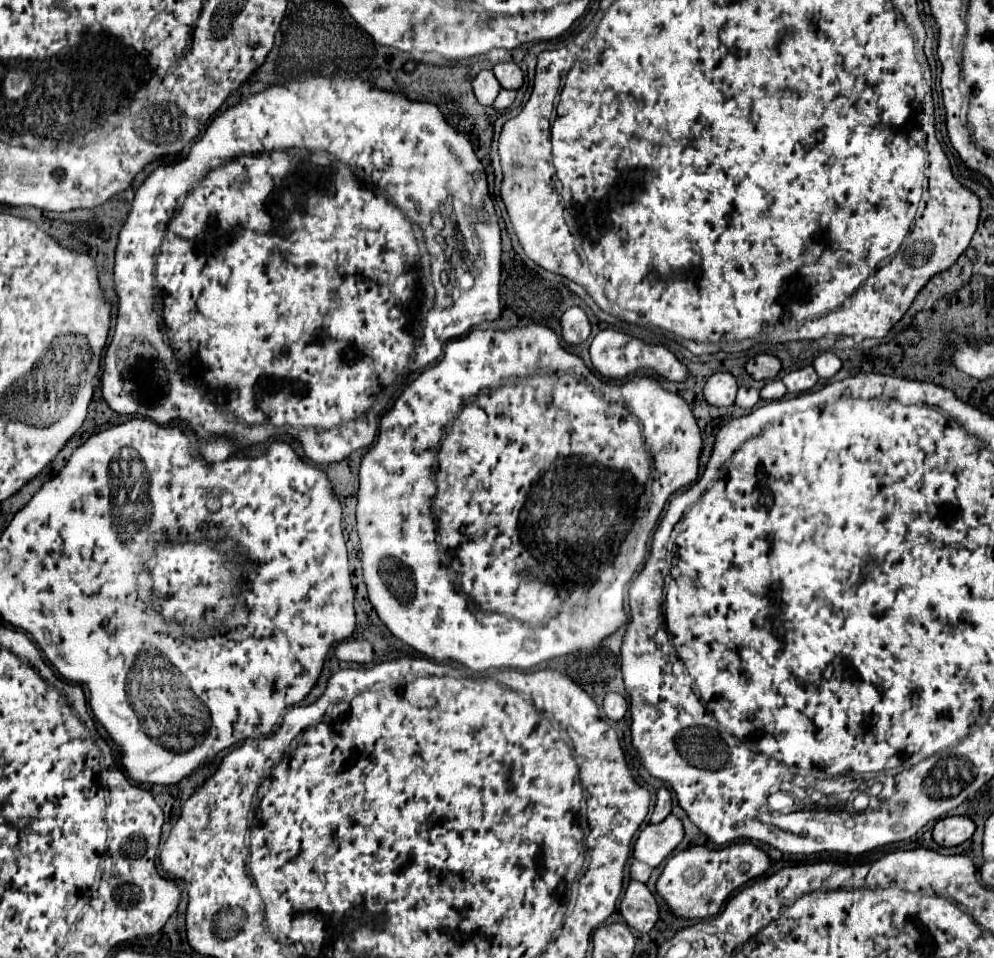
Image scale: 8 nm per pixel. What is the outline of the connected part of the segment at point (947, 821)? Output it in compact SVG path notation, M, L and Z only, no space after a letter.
M944 817L932 829L932 839L940 847L956 847L972 837L976 825L968 817Z

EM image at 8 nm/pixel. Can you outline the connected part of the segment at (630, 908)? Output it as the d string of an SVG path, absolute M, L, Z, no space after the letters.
M632 879L620 901L620 913L632 929L648 933L658 921L656 897L648 891L646 885Z

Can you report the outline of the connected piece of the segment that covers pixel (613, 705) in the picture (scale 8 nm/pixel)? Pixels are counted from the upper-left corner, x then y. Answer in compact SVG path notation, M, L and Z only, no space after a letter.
M608 693L608 695L604 697L602 709L604 709L604 713L606 713L608 719L620 721L620 719L624 717L624 713L628 711L628 703L626 703L626 699L624 699L622 695L618 695L618 693Z

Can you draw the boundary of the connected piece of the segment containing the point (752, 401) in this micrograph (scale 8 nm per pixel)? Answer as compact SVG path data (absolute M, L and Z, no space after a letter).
M740 387L738 395L736 395L736 405L742 409L752 409L756 403L760 401L760 395L756 389L748 389L748 387Z

